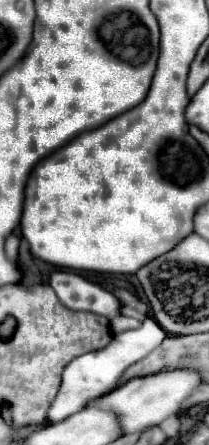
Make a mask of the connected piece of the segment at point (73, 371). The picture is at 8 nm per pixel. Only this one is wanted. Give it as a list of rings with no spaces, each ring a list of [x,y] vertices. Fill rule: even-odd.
[[[146,318],[140,328],[115,334],[106,348],[74,358],[64,368],[62,386],[60,386],[60,392],[58,392],[56,400],[54,400],[54,404],[50,406],[48,420],[50,422],[60,422],[60,420],[76,414],[78,410],[86,408],[88,402],[104,396],[106,392],[112,392],[114,388],[118,388],[122,372],[126,372],[126,368],[136,364],[138,360],[146,358],[154,348],[158,348],[158,344],[162,344],[164,338],[166,338],[166,332],[152,318]]]

